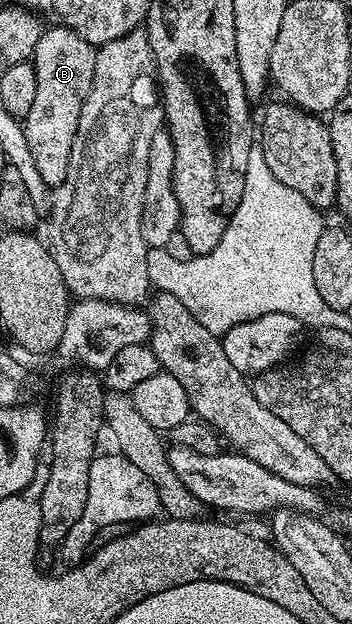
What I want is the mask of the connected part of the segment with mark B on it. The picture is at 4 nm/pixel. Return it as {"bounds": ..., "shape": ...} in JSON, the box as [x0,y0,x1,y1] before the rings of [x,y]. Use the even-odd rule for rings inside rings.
{"bounds":[21,27,97,190],"shape":[[[44,27],[41,42],[37,42],[37,50],[33,57],[37,91],[33,98],[33,106],[29,106],[29,114],[21,120],[25,138],[29,141],[29,151],[33,153],[33,162],[51,190],[61,186],[61,182],[65,182],[65,174],[69,174],[73,138],[77,134],[81,106],[85,106],[85,98],[93,82],[97,51],[96,45],[81,38],[81,34],[77,34],[72,28],[54,27]]]}

